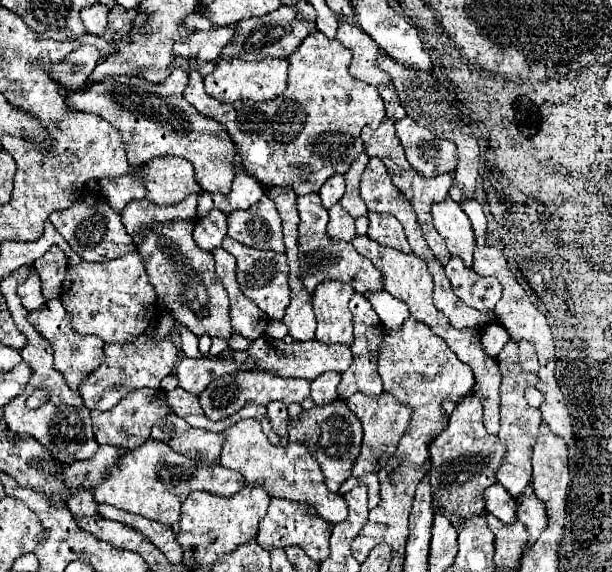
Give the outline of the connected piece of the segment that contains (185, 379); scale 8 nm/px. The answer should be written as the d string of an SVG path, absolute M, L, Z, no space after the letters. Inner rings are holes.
M183 358L177 364L177 378L179 378L179 386L183 390L187 390L191 394L201 394L213 378L223 376L223 374L233 374L237 370L241 370L241 368L235 360Z

